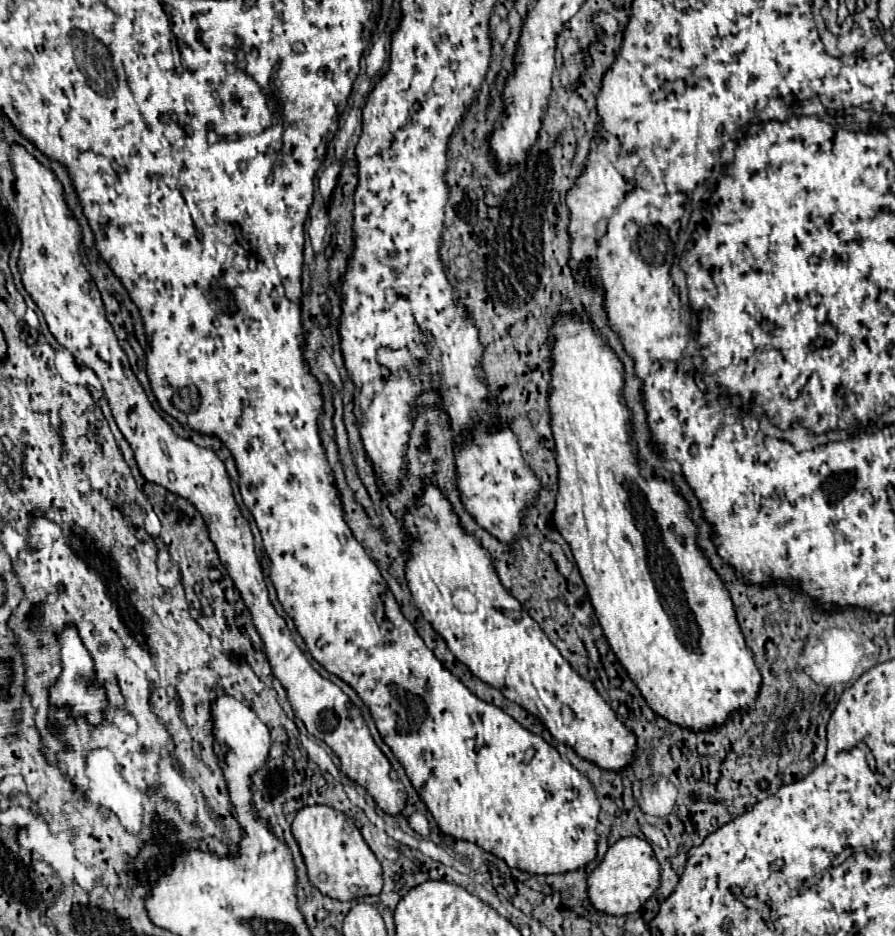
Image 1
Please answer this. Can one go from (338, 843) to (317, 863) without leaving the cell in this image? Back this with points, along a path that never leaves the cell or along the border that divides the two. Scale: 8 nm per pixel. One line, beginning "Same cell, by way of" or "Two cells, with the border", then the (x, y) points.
Same cell, by way of (332, 855)

